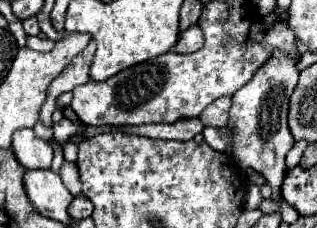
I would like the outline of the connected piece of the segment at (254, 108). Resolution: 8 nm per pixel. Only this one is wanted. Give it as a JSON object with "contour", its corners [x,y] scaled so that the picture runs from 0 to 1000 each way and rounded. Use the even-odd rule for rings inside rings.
{"contour":[[[871,228],[808,325],[801,342],[763,377],[744,421],[732,421],[732,474],[719,491],[719,561],[732,570],[732,596],[744,632],[732,632],[732,684],[751,728],[789,728],[814,763],[839,781],[839,807],[858,825],[864,886],[890,877],[890,798],[902,772],[902,719],[896,693],[909,658],[927,640],[927,605],[909,570],[909,430],[940,360],[940,307],[934,307],[940,246],[902,246]]]}

